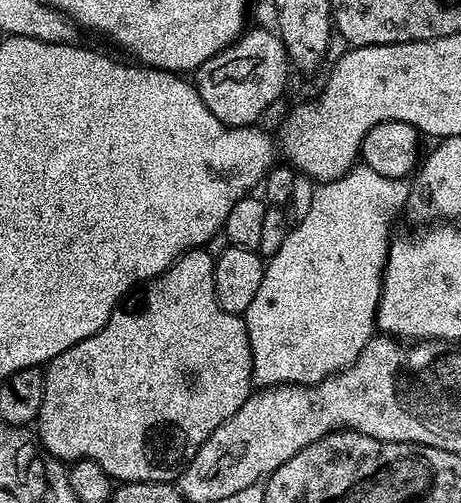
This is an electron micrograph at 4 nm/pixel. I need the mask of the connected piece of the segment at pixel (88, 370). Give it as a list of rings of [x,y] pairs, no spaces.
[[[206,249],[185,251],[161,275],[155,275],[153,279],[137,286],[123,302],[113,309],[106,325],[102,325],[102,329],[98,329],[98,333],[78,341],[78,345],[70,345],[70,349],[58,353],[58,357],[48,360],[43,368],[42,405],[34,424],[34,434],[47,454],[61,461],[89,459],[102,465],[102,469],[106,469],[106,473],[120,483],[133,483],[134,481],[172,483],[188,466],[188,462],[196,456],[198,449],[210,437],[210,433],[214,433],[214,429],[218,429],[218,425],[222,425],[230,417],[234,417],[234,413],[238,413],[238,409],[248,400],[254,387],[252,350],[248,344],[248,330],[243,318],[234,313],[226,313],[226,309],[222,309],[222,305],[218,305],[218,297],[214,289],[215,268],[215,258]]]

